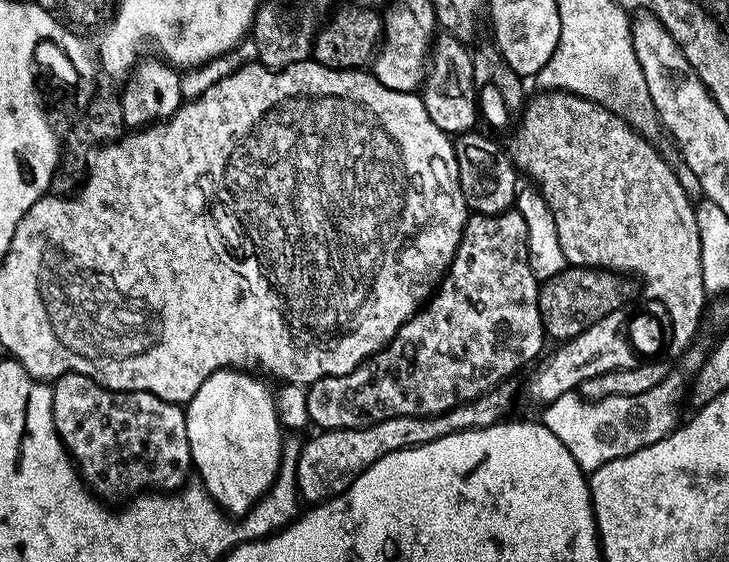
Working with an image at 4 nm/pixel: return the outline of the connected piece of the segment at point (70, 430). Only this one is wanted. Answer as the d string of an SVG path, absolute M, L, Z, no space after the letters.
M67 372L58 377L51 385L52 390L52 413L54 414L54 426L60 436L61 442L69 456L72 457L79 473L80 479L101 501L116 502L112 500L127 501L133 496L147 493L149 490L159 490L165 494L171 494L189 483L190 473L193 471L192 455L190 454L190 442L186 438L186 418L185 409L178 404L172 404L168 400L158 398L153 392L112 392L108 388L103 388L98 382L94 382L86 374L77 372Z

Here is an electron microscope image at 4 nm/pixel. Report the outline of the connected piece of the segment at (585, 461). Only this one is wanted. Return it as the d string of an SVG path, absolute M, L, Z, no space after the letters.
M672 370L658 386L650 386L646 394L611 396L601 400L586 400L576 392L562 394L562 398L543 409L542 423L562 446L566 446L566 450L570 450L580 469L591 474L606 462L634 454L669 436L681 419L680 403L683 400L685 403L686 380L684 384L683 374Z

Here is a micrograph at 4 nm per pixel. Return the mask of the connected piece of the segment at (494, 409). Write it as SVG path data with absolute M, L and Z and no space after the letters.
M512 382L499 384L489 392L481 394L477 400L467 400L465 404L454 406L444 413L433 416L395 416L365 428L329 428L317 431L313 440L308 440L300 448L300 457L294 460L296 466L296 491L308 502L323 502L333 496L341 496L374 462L386 454L403 448L417 448L450 434L468 432L472 428L488 428L501 423L516 396Z

